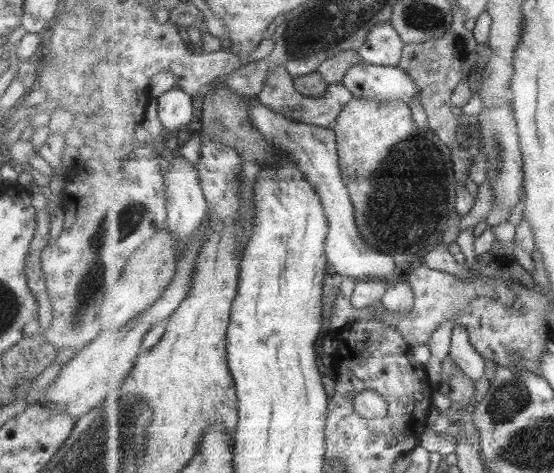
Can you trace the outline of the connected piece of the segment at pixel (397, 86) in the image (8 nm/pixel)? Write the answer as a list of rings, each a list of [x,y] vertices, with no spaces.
[[[360,61],[347,69],[342,83],[356,98],[381,102],[400,100],[404,103],[410,103],[412,97],[419,99],[419,87],[406,70],[398,66]]]

